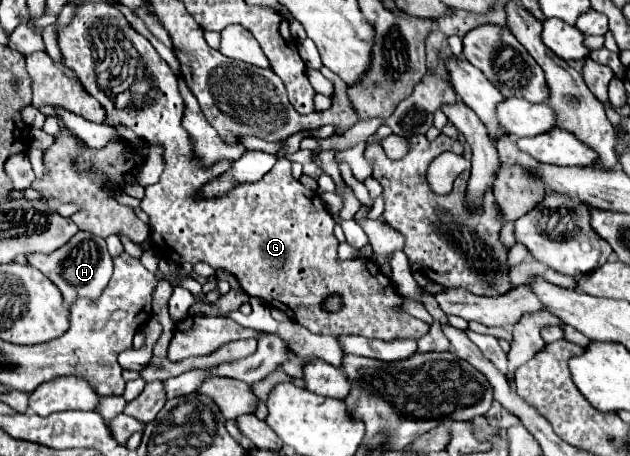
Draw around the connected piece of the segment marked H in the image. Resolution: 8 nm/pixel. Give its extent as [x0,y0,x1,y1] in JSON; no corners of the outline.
[26,230,112,304]

